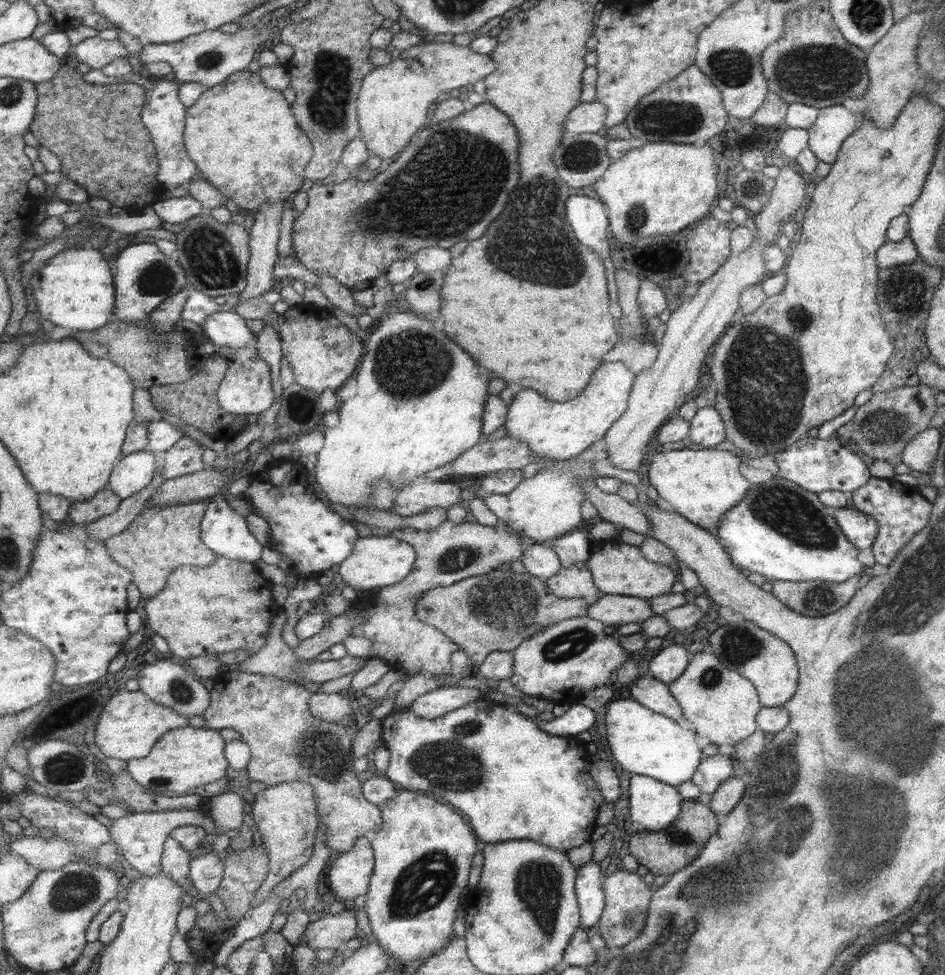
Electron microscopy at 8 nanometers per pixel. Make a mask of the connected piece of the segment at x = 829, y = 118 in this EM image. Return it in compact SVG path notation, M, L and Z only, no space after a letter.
M843 105L818 109L815 122L806 129L808 149L819 161L833 164L842 142L858 128L859 119L858 114L850 112Z

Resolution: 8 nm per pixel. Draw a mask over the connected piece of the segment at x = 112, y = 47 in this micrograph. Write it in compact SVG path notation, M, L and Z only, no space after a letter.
M100 36L83 39L79 44L73 46L69 53L70 60L83 62L93 69L103 71L118 58L130 56L129 49L120 39L103 40Z

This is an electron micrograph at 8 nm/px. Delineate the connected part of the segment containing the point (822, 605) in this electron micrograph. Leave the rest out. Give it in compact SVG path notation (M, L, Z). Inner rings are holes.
M859 576L848 578L845 582L807 582L772 581L771 594L779 602L799 614L810 617L822 617L841 609L857 592Z

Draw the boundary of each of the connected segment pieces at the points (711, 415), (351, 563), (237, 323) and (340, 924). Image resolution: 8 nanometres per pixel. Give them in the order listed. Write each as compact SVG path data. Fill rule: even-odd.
M707 404L699 409L690 421L688 446L713 449L715 445L725 440L724 426L713 406Z
M392 535L383 538L378 536L359 537L351 557L339 566L338 572L345 584L348 583L362 592L371 590L375 586L379 588L393 586L406 579L412 573L417 558L418 552L415 551L414 546Z
M235 310L215 312L207 317L203 324L205 339L211 341L217 350L225 353L230 353L230 349L242 349L243 347L251 346L257 337L251 330L251 327L246 323L246 318L240 315Z
M351 912L339 915L327 915L319 921L309 924L307 932L300 938L300 944L307 944L313 950L322 948L344 949L345 944L357 936L357 918Z

